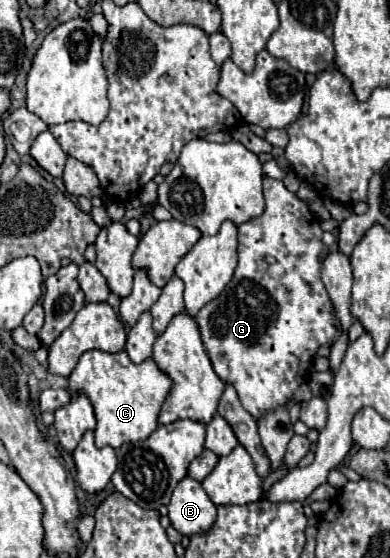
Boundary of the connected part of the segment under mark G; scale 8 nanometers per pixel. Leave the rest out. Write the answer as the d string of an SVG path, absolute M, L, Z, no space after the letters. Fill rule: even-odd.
M264 179L264 199L266 199L266 209L264 213L258 217L258 219L252 219L248 223L242 223L238 227L238 267L234 271L234 277L230 279L230 283L226 285L226 289L216 297L212 299L208 305L204 305L198 315L194 317L196 323L198 323L198 329L200 329L200 335L202 335L202 343L206 347L206 353L212 361L212 367L216 371L216 375L224 381L224 383L230 383L238 397L240 397L240 403L242 407L258 421L262 415L266 415L268 411L274 411L274 407L288 407L290 401L294 399L294 393L296 389L308 381L308 375L310 375L310 367L316 351L322 347L322 345L332 345L332 341L336 341L338 337L338 331L334 327L334 317L332 317L332 311L330 311L330 297L326 293L326 287L320 279L320 269L322 269L322 263L320 263L320 251L322 251L322 229L320 229L320 221L318 217L308 209L308 205L304 201L300 201L294 193L290 193L282 181L278 179Z

